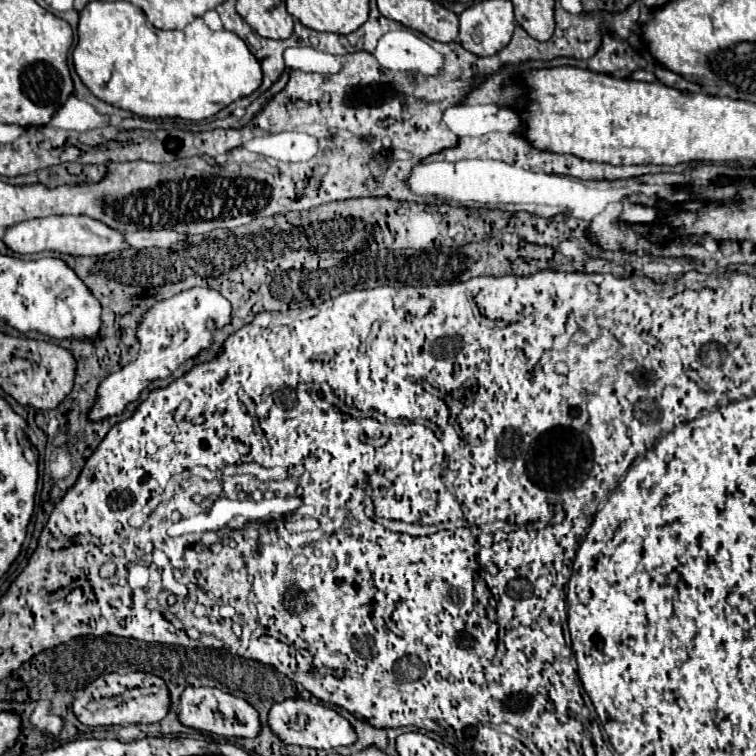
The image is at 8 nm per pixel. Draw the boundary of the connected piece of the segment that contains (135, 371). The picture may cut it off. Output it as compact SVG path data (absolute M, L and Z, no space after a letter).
M194 287L156 303L140 323L140 355L136 361L122 367L118 373L106 377L96 391L96 401L88 413L92 423L98 423L112 415L122 415L128 403L140 399L146 385L156 379L168 379L178 365L200 355L200 351L212 347L212 331L208 331L208 319L212 319L214 329L222 329L232 321L232 305L226 297L208 287Z

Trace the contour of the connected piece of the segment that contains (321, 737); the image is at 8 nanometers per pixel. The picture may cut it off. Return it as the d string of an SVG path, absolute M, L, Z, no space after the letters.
M286 699L282 703L274 703L268 713L268 725L284 743L314 747L324 751L328 751L330 747L340 747L340 745L346 745L346 747L354 745L358 739L354 727L338 711L334 711L328 705L316 705L304 699Z

